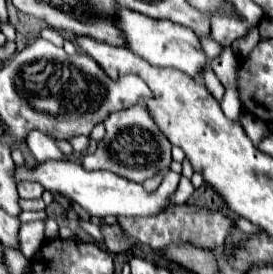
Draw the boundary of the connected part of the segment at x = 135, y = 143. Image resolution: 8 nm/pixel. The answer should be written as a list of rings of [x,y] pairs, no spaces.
[[[133,105],[125,111],[111,113],[105,121],[107,135],[99,141],[99,147],[93,157],[83,157],[85,169],[107,169],[135,183],[143,183],[147,177],[155,175],[161,169],[167,169],[171,163],[171,143],[153,123],[149,113],[141,105]]]

